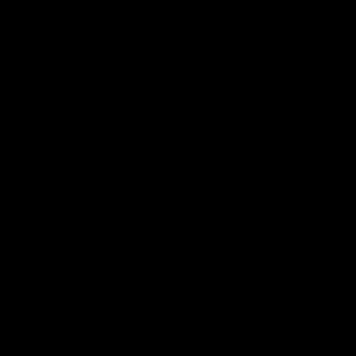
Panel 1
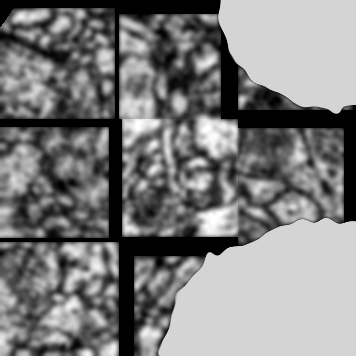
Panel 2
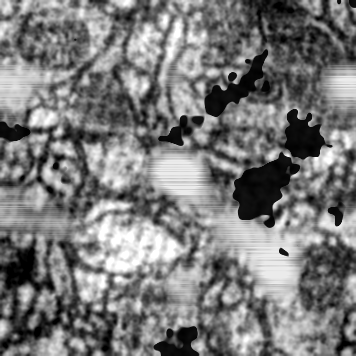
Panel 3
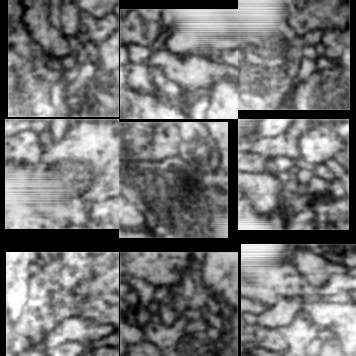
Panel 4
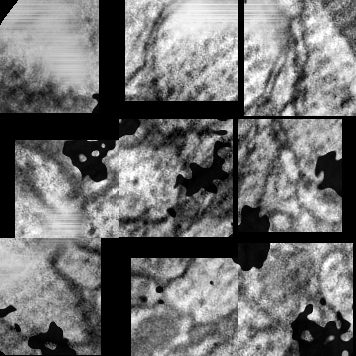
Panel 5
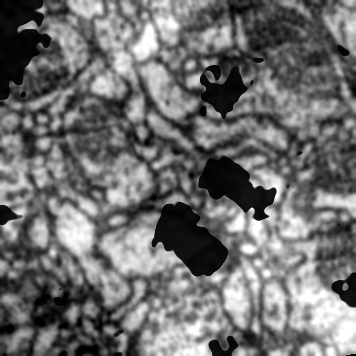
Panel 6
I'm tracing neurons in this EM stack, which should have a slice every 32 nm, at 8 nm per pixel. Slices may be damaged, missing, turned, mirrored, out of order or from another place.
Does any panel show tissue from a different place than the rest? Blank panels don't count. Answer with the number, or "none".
5

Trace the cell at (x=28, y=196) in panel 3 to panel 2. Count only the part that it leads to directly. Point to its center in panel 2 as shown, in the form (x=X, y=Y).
(x=205, y=56)

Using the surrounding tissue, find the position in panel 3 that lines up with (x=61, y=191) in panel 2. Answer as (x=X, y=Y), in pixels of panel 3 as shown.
(x=227, y=273)

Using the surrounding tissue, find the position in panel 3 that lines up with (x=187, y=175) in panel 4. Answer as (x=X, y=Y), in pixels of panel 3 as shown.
(x=279, y=67)

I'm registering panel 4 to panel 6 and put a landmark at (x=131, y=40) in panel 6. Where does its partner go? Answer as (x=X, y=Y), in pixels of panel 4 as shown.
(x=272, y=299)

